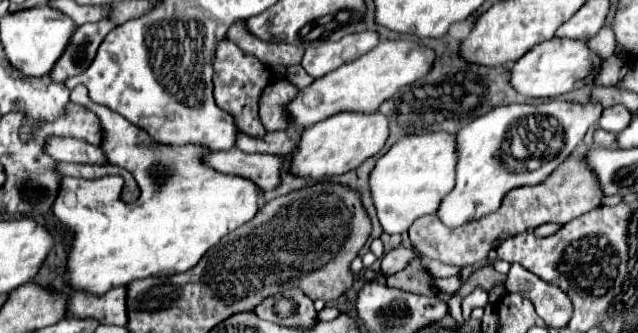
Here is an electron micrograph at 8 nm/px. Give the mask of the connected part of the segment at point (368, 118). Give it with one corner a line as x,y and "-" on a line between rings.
336,113
318,125
304,129
298,143
298,153
292,159
292,173
300,177
310,177
322,181
334,175
342,175
350,169
356,169
366,159
376,155
388,139
388,121
380,113

